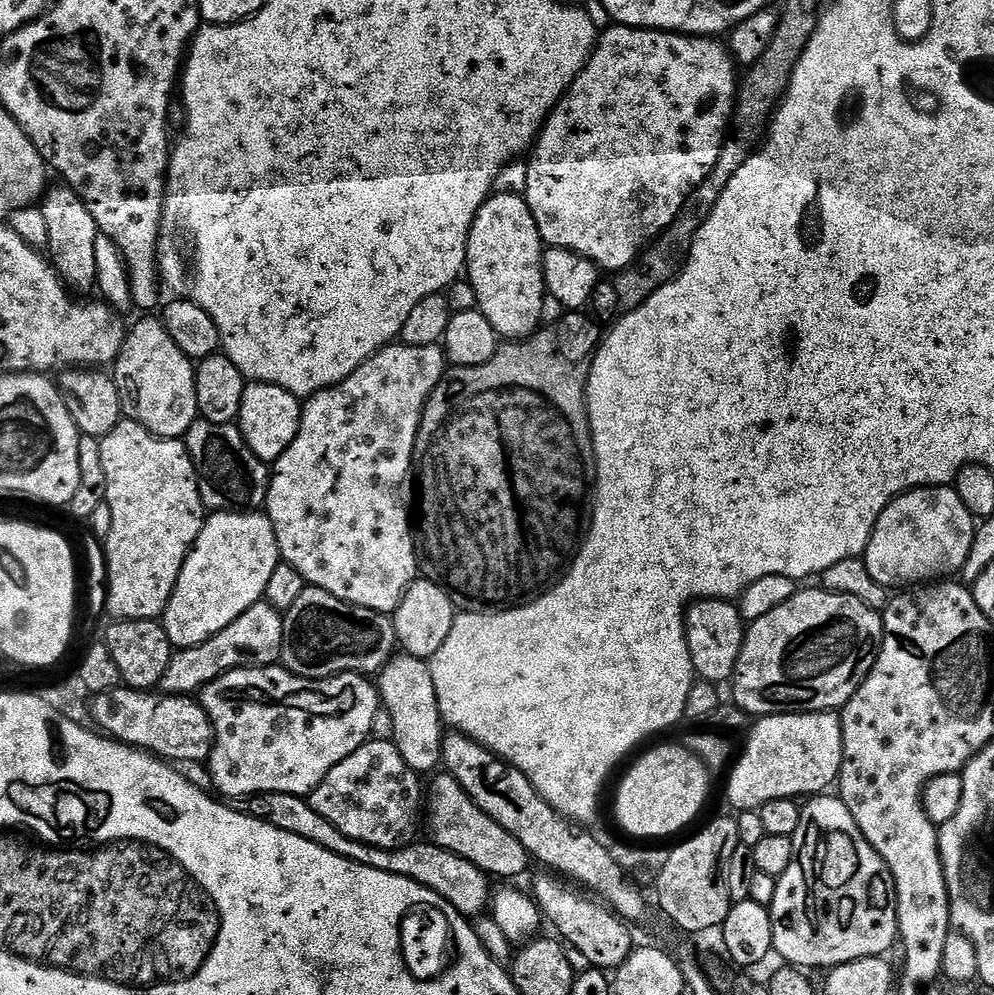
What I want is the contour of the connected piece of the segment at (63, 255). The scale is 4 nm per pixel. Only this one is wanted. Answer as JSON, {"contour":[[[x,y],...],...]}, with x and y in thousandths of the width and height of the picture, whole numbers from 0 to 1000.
{"contour":[[[49,188],[42,201],[46,228],[49,231],[46,253],[52,268],[73,294],[91,291],[93,293],[98,288],[96,273],[98,264],[95,259],[96,239],[99,234],[97,221],[91,215],[82,198],[72,188],[63,188]]]}

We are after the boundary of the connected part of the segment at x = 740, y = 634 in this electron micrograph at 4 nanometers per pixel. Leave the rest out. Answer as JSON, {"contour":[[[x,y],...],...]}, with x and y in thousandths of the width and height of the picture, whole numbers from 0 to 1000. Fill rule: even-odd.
{"contour":[[[702,603],[691,612],[690,615],[690,634],[692,636],[692,652],[699,678],[705,684],[721,689],[735,684],[740,678],[740,666],[746,657],[748,648],[748,636],[751,634],[751,625],[744,620],[744,612],[739,606],[732,603]]]}

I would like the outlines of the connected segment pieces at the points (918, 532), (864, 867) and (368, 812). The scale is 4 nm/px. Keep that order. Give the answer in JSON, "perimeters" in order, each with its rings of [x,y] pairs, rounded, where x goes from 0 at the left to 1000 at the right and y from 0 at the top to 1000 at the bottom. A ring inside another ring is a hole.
{"perimeters":[[[[961,489],[919,490],[916,494],[902,498],[887,513],[867,562],[871,573],[875,573],[875,581],[888,591],[913,593],[919,589],[930,589],[947,581],[961,580],[967,574],[977,555],[983,532],[983,521],[965,499]]],[[[822,798],[808,805],[805,824],[804,837],[809,840],[808,846],[805,846],[802,853],[801,866],[797,867],[787,880],[782,883],[782,894],[779,898],[779,905],[775,912],[777,919],[777,952],[780,960],[789,964],[788,968],[793,971],[800,971],[805,975],[814,975],[813,973],[829,973],[828,975],[836,975],[845,969],[851,967],[859,967],[863,963],[875,963],[876,961],[889,961],[897,953],[897,948],[902,948],[905,940],[905,932],[903,931],[903,923],[901,922],[901,907],[895,903],[899,896],[897,887],[897,879],[890,868],[888,862],[881,857],[879,850],[875,850],[873,843],[867,838],[867,834],[863,830],[863,826],[859,826],[859,818],[855,818],[855,814],[841,798]]],[[[371,743],[352,762],[340,766],[332,778],[309,801],[310,809],[328,826],[332,826],[344,839],[362,848],[370,848],[373,852],[388,852],[397,854],[407,851],[415,843],[419,836],[419,823],[425,820],[425,792],[423,796],[424,781],[414,775],[404,758],[399,754],[394,744]]]]}

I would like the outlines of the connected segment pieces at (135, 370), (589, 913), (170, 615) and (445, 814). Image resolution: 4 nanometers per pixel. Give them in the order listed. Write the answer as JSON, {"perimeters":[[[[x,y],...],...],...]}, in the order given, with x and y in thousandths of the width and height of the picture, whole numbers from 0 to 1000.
{"perimeters":[[[[160,321],[141,322],[130,334],[128,331],[116,370],[115,381],[128,421],[169,442],[188,439],[191,428],[199,421],[195,363],[179,352],[179,344],[171,340]]],[[[549,879],[553,880],[543,880],[536,886],[533,899],[538,912],[549,922],[550,928],[552,925],[563,936],[562,944],[572,954],[580,953],[593,965],[592,969],[597,974],[619,975],[628,969],[638,955],[636,941],[632,938],[633,930],[620,917],[608,911],[603,913],[598,906],[566,892],[558,879]]],[[[258,513],[214,514],[206,522],[195,549],[189,554],[177,592],[163,620],[165,636],[168,637],[174,652],[197,651],[205,647],[212,639],[227,633],[227,629],[231,629],[231,625],[235,625],[244,615],[252,613],[252,609],[263,606],[266,603],[268,589],[272,585],[272,577],[276,577],[276,573],[283,565],[278,531],[269,517],[263,517]]],[[[445,776],[435,783],[427,806],[427,822],[431,824],[434,847],[471,864],[492,881],[519,882],[534,870],[535,863],[527,850],[491,821],[453,777]]]]}

